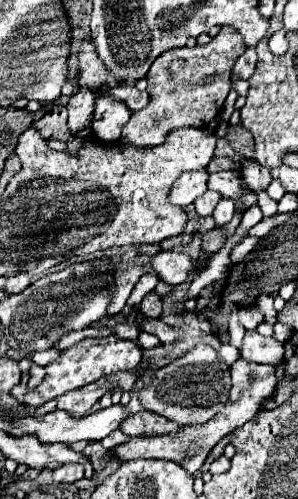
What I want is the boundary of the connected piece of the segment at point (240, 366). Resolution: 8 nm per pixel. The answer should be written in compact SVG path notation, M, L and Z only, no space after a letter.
M236 361L230 367L230 375L232 375L232 389L230 389L230 397L228 403L222 411L216 413L214 419L202 423L202 425L194 425L194 427L180 427L180 431L176 431L174 435L154 435L154 437L132 437L126 443L110 449L102 459L110 461L112 457L118 459L120 463L126 461L134 461L134 459L168 459L174 461L178 465L182 465L186 471L196 473L202 463L206 461L206 457L210 455L212 447L226 435L230 435L234 429L242 427L246 421L254 419L260 411L264 411L264 403L268 399L274 397L276 393L276 373L272 365L260 365L260 363L250 363L250 361Z

